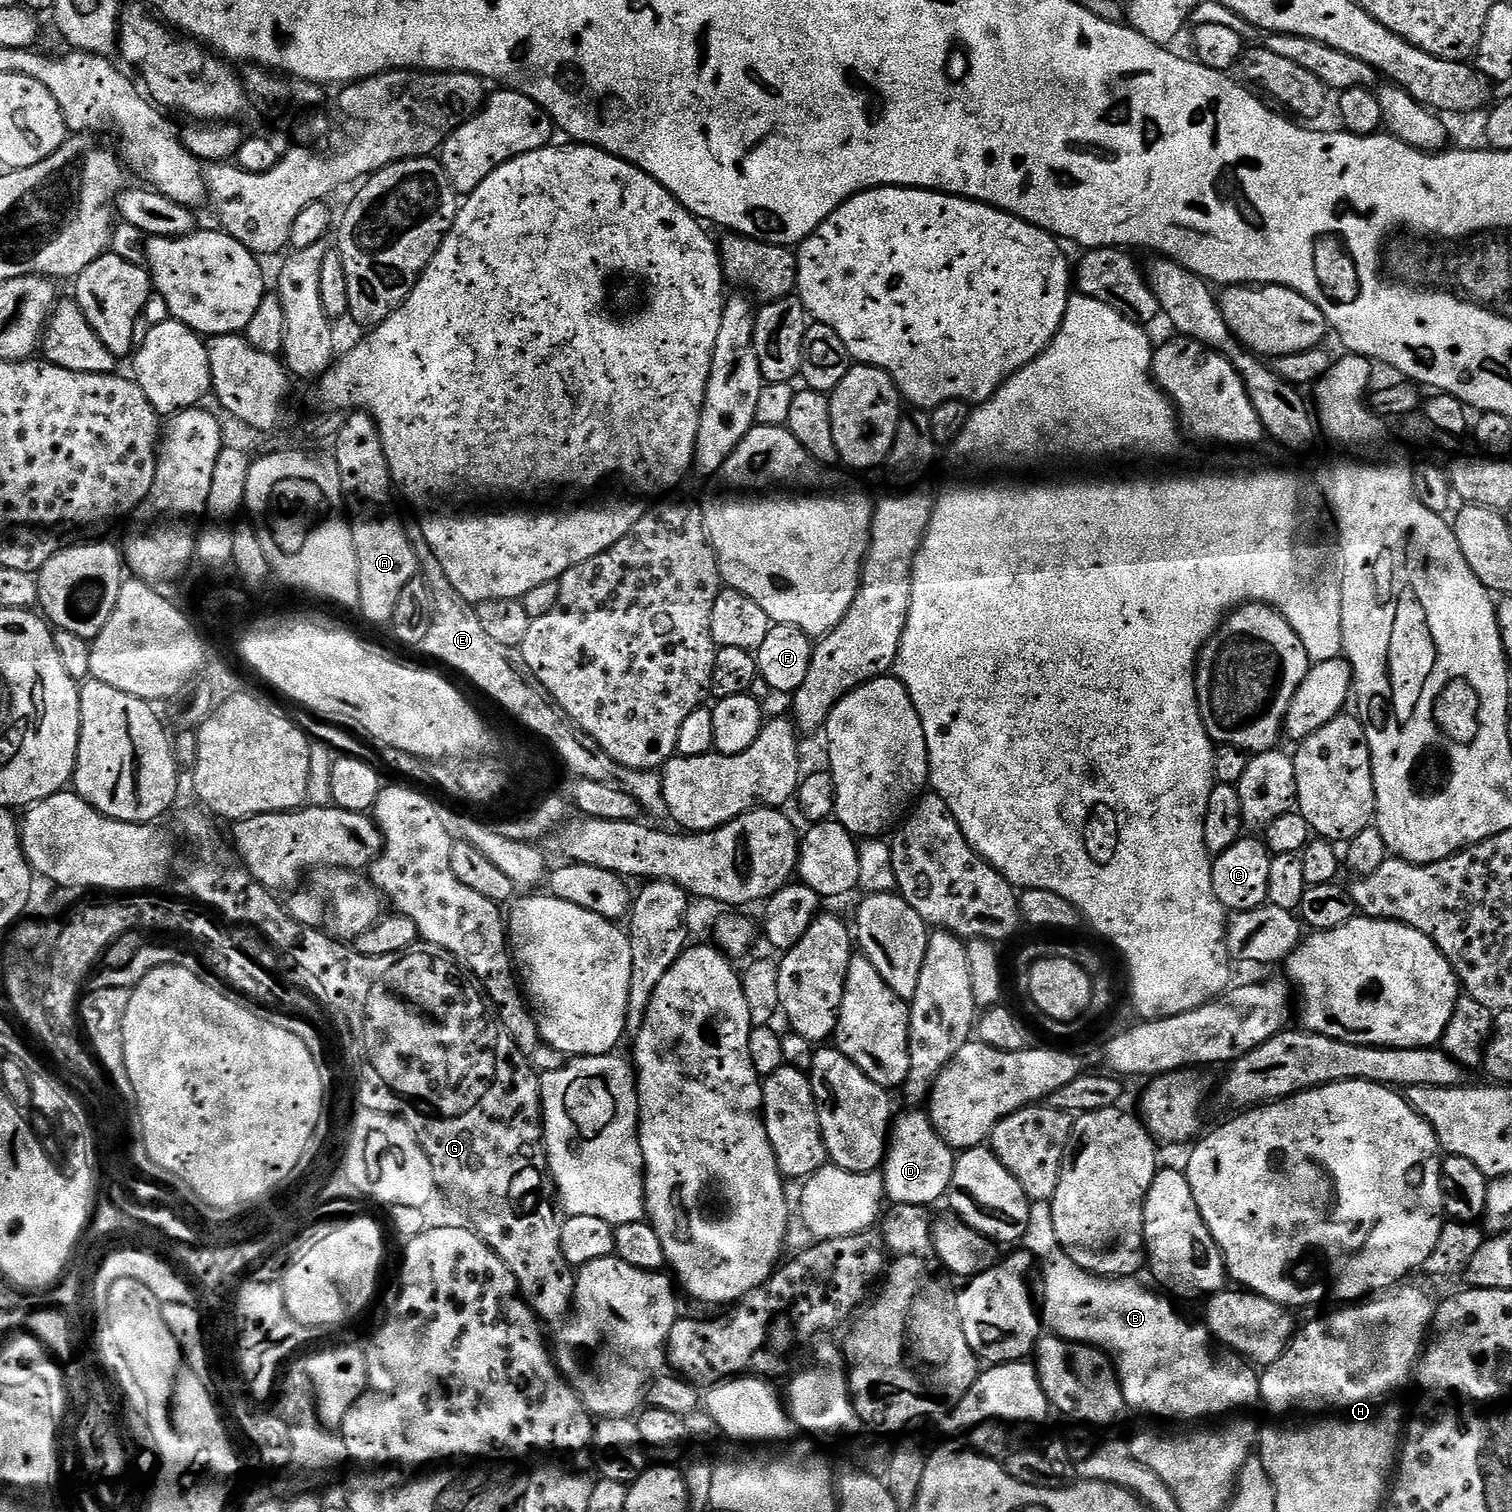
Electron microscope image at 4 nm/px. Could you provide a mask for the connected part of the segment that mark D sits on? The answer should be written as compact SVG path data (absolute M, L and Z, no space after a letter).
M908 1111L912 1112L905 1116L897 1115L890 1129L890 1139L882 1165L884 1190L892 1204L932 1206L935 1200L943 1201L951 1189L957 1153L952 1144L940 1135L927 1111Z

